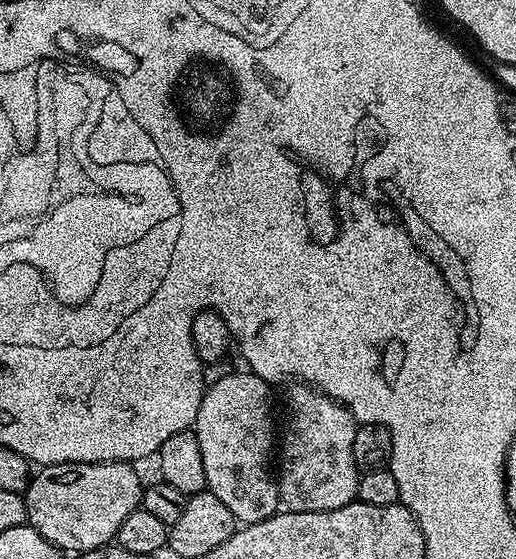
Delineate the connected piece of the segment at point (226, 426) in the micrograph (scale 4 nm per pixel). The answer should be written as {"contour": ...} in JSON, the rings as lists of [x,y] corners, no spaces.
{"contour":[[[232,371],[219,383],[206,388],[199,403],[192,433],[199,439],[199,451],[203,455],[203,475],[208,492],[215,495],[237,517],[241,525],[254,525],[272,517],[279,509],[279,494],[275,469],[269,466],[269,456],[275,453],[275,429],[273,433],[273,405],[269,402],[270,382],[248,371]]]}

